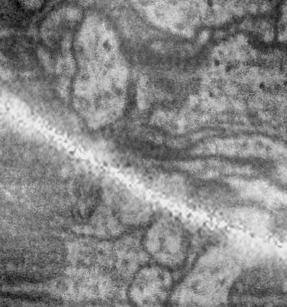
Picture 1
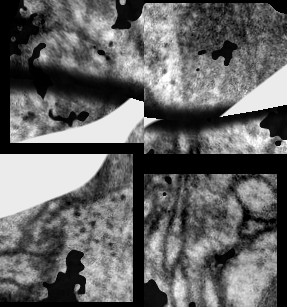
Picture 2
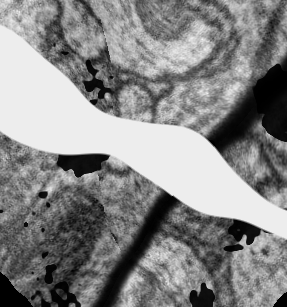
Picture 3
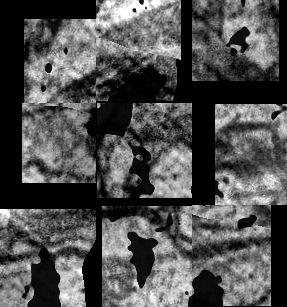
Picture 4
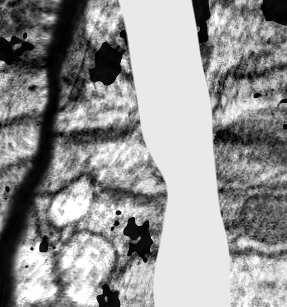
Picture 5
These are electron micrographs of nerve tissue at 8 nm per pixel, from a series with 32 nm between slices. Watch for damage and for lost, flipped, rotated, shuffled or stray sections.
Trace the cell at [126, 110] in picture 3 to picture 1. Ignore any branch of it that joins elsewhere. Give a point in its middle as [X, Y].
[168, 246]

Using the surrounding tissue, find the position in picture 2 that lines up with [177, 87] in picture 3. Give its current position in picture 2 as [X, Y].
[234, 234]

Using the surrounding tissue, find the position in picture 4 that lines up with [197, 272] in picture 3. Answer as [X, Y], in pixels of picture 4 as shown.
[236, 3]

